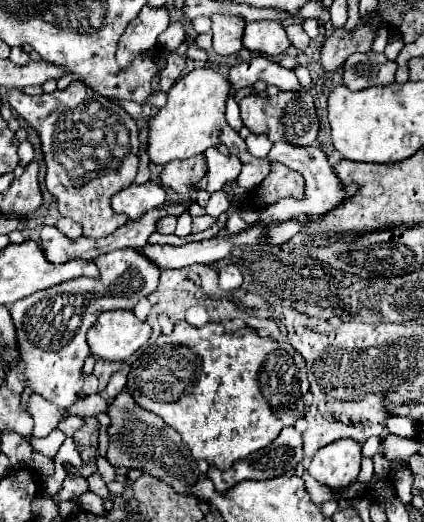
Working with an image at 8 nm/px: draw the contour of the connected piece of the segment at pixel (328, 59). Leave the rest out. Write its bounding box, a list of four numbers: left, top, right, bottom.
[320,21,374,73]

